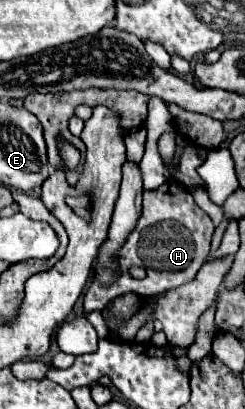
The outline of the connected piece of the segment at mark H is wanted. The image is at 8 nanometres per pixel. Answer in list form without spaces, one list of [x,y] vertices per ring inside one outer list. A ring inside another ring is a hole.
[[[169,178],[157,190],[143,190],[143,214],[137,222],[137,228],[129,234],[125,246],[117,254],[121,262],[121,278],[109,288],[99,286],[97,282],[91,282],[83,302],[85,312],[103,310],[109,302],[113,302],[117,296],[123,296],[127,292],[135,292],[139,296],[151,296],[151,294],[161,294],[191,282],[209,256],[213,230],[215,226],[209,214],[203,212],[193,202],[193,196],[189,194],[189,190],[181,188],[177,180]],[[163,220],[169,220],[169,222],[159,224]],[[133,266],[145,268],[147,276],[143,280],[131,278],[129,268]]]

